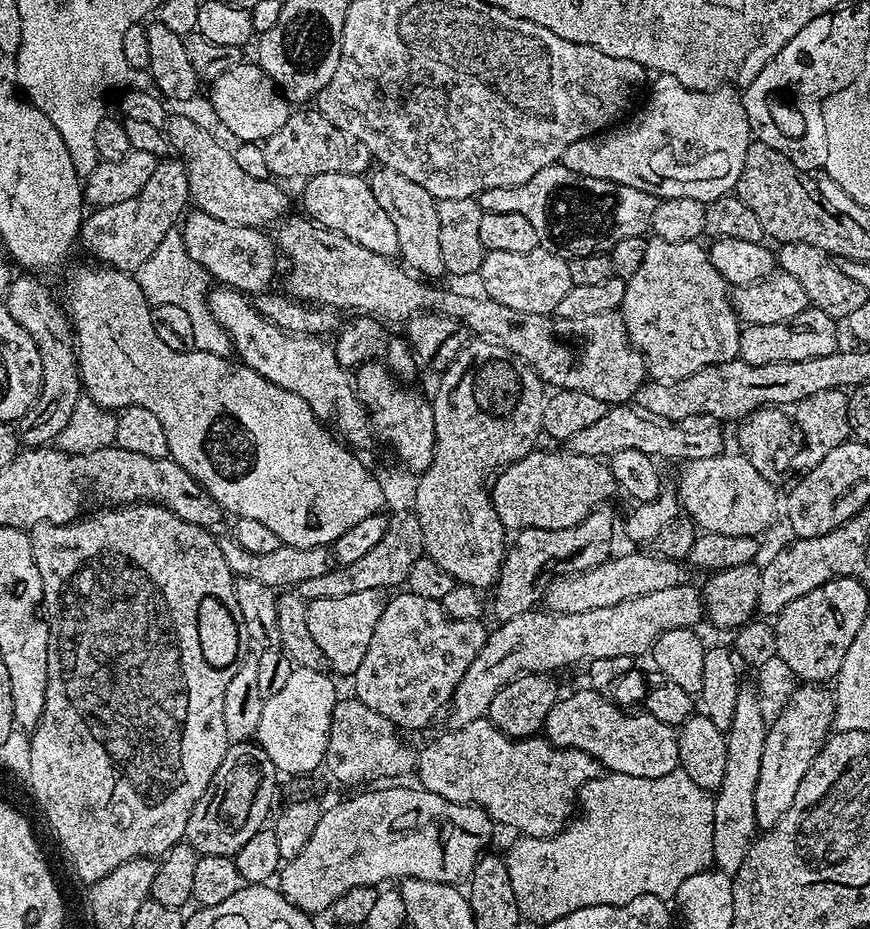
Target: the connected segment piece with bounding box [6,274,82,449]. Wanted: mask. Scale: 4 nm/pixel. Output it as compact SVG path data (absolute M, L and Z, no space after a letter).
M17 275L13 279L6 295L8 313L14 318L14 322L18 322L18 326L22 326L22 330L26 330L26 334L30 334L30 338L34 338L34 346L38 346L38 354L42 358L42 378L44 379L44 385L40 387L38 398L32 403L30 410L18 421L18 435L21 445L25 449L42 448L51 445L59 437L60 432L66 430L66 422L70 422L70 414L74 414L74 406L78 406L78 402L82 398L80 366L74 343L72 321L67 311L62 307L61 301L59 304L52 297L51 290L36 277L39 275L20 275Z

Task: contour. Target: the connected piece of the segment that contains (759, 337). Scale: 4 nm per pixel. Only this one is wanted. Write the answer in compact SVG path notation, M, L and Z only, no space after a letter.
M807 307L786 322L770 322L770 326L744 324L740 329L738 343L739 359L754 366L766 366L774 362L802 362L810 358L822 358L837 351L840 336L836 333L838 321L830 314L814 307Z

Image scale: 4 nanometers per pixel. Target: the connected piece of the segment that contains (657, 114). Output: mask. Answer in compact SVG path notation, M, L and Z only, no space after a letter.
M660 74L655 79L647 89L644 108L637 107L623 122L609 126L603 132L570 142L559 163L564 164L566 170L574 170L574 174L634 186L660 200L694 198L706 205L719 196L729 195L735 189L738 174L742 174L742 162L746 162L746 150L753 139L743 95L732 86L715 88L713 92L699 92L682 86L682 82L673 76Z

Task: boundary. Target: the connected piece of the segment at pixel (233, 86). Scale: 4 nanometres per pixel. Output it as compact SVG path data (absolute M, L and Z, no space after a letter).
M241 62L232 64L230 70L218 74L210 82L210 97L215 113L222 118L222 123L236 134L243 142L263 142L286 123L290 111L289 101L285 100L283 92L276 83L260 69L259 63Z

